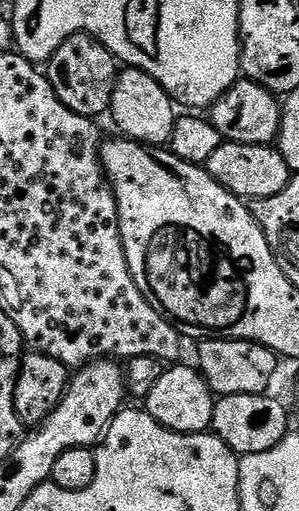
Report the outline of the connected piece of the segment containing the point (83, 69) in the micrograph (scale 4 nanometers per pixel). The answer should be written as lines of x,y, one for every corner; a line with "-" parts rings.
88,33
71,35
47,62
47,76
55,95
59,95
59,99
71,107
71,111
90,119
97,119
100,113
110,112
109,104
118,72
117,58

